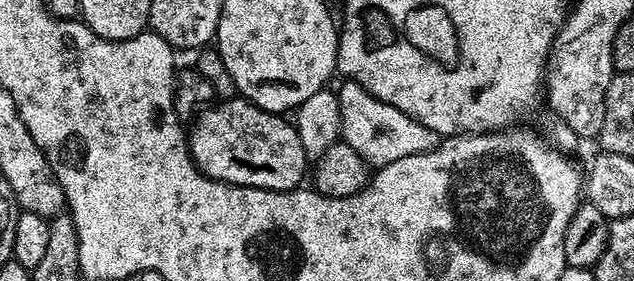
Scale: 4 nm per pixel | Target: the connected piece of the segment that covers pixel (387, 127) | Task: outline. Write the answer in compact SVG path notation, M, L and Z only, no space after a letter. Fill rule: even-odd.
M343 81L337 87L337 94L343 117L342 142L348 143L363 162L372 168L378 169L393 161L401 161L401 157L431 151L441 142L440 135L433 133L433 129L425 129L425 125L421 125L401 109L385 105L385 101L373 97L373 93L369 93L366 87L357 82Z

